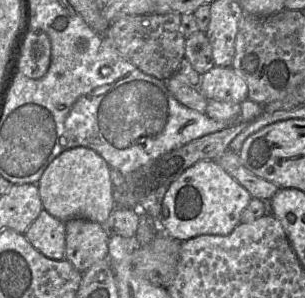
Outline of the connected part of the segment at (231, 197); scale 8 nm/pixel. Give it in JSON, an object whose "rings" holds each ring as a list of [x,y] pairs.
{"rings":[[[200,160],[168,186],[157,223],[162,232],[180,242],[206,234],[227,235],[241,222],[241,213],[251,199],[216,160]]]}

